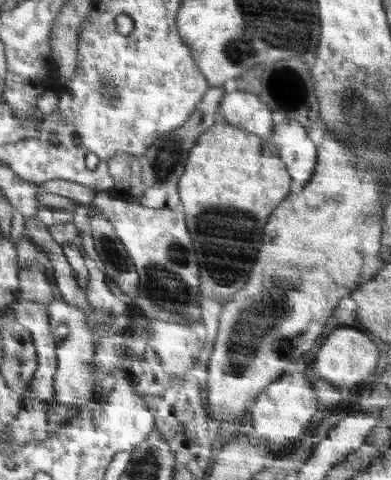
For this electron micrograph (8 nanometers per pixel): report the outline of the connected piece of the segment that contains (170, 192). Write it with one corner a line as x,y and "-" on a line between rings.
224,86
213,87
207,91
187,121
163,139
155,140
145,154
141,154
139,157
130,156
125,152
112,155
108,161
108,174
114,181
114,185
109,191
112,196
154,210
177,206
180,194
178,182
179,177
182,177
183,167
186,167
190,150
196,145
198,138
220,119
219,106
221,106
223,94
225,94

